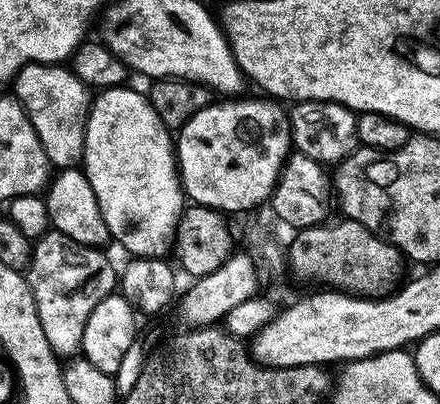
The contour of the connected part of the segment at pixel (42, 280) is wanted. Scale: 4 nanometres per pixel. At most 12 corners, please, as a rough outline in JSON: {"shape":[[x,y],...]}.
{"shape":[[50,230],[27,279],[58,357],[81,352],[119,272],[101,248]]}

